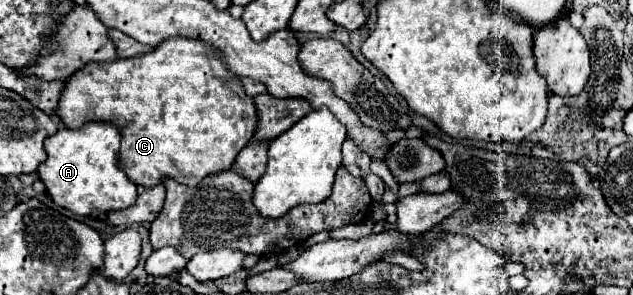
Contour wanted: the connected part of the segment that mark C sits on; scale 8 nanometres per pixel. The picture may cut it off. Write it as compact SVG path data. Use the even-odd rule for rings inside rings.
M173 37L169 41L163 41L159 47L155 47L155 51L139 55L139 57L131 57L131 59L117 59L117 61L109 61L109 63L89 63L83 69L79 69L77 73L73 73L61 93L61 101L57 107L57 115L63 119L63 123L67 127L71 125L83 125L85 121L111 121L113 125L119 127L121 131L121 165L125 169L125 173L131 177L131 181L135 185L141 187L155 187L161 183L163 177L173 177L179 183L185 183L189 187L195 187L203 177L217 173L217 171L227 171L231 169L237 153L251 143L253 133L257 129L257 109L253 103L253 97L249 97L241 85L241 79L237 75L231 73L231 69L225 65L223 53L207 47L209 43L205 41L191 41L191 39L183 39L183 37Z

